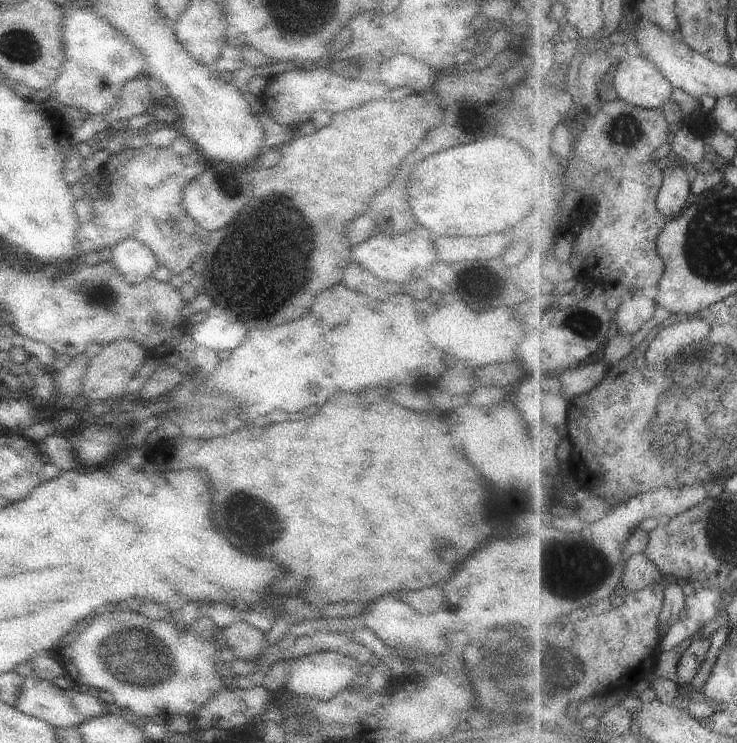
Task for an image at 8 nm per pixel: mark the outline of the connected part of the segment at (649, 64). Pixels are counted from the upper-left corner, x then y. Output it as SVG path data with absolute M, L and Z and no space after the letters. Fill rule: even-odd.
M643 54L626 57L617 66L614 85L618 98L637 107L658 108L670 103L674 83L653 60Z

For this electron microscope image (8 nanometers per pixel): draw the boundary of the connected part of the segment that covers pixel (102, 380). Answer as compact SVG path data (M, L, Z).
M118 339L102 346L101 352L92 358L82 381L82 395L92 400L106 400L114 403L127 398L127 388L132 377L142 368L144 361L150 356L132 339Z

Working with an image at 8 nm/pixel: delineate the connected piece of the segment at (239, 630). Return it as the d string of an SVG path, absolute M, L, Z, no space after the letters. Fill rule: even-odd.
M241 620L222 630L226 638L226 647L231 649L236 659L252 660L264 654L262 646L266 644L264 632L247 621Z

